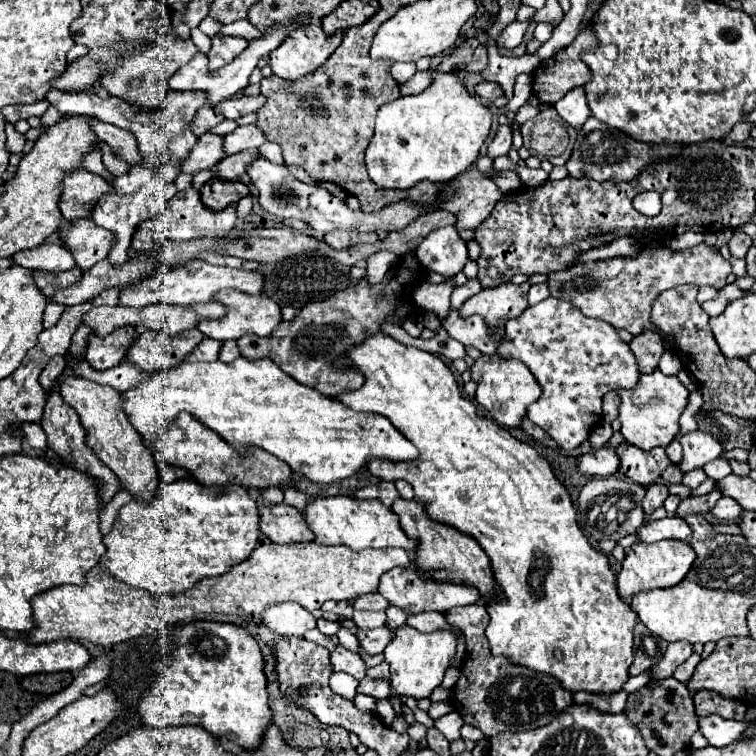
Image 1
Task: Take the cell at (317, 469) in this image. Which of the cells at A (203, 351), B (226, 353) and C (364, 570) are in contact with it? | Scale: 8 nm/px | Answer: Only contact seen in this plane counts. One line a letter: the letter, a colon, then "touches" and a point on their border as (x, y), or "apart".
A: touches (197, 361)
B: touches (230, 361)
C: apart

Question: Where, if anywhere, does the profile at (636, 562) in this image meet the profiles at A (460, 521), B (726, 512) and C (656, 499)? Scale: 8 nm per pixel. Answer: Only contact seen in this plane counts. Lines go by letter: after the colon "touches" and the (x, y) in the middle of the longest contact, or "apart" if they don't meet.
A: touches (617, 588)
B: apart
C: apart

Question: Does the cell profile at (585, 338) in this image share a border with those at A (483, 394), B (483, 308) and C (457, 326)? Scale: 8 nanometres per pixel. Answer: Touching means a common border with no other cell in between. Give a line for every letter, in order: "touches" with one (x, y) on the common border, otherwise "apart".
A: touches (529, 371)
B: touches (515, 317)
C: touches (501, 340)

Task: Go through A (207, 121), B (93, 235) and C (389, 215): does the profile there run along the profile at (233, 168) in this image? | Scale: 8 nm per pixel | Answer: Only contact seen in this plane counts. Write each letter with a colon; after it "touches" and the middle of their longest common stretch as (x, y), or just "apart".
A: apart
B: apart
C: touches (251, 162)

